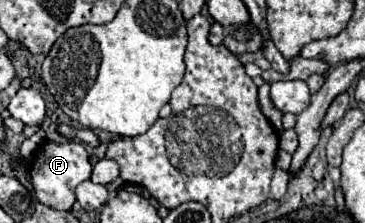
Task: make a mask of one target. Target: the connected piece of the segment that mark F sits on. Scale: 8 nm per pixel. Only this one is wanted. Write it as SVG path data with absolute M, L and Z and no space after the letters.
M46 141L46 145L40 147L38 153L34 155L30 181L32 181L34 197L38 203L74 203L76 201L76 197L74 197L76 185L90 179L90 175L92 175L92 165L88 159L88 151L82 143Z

